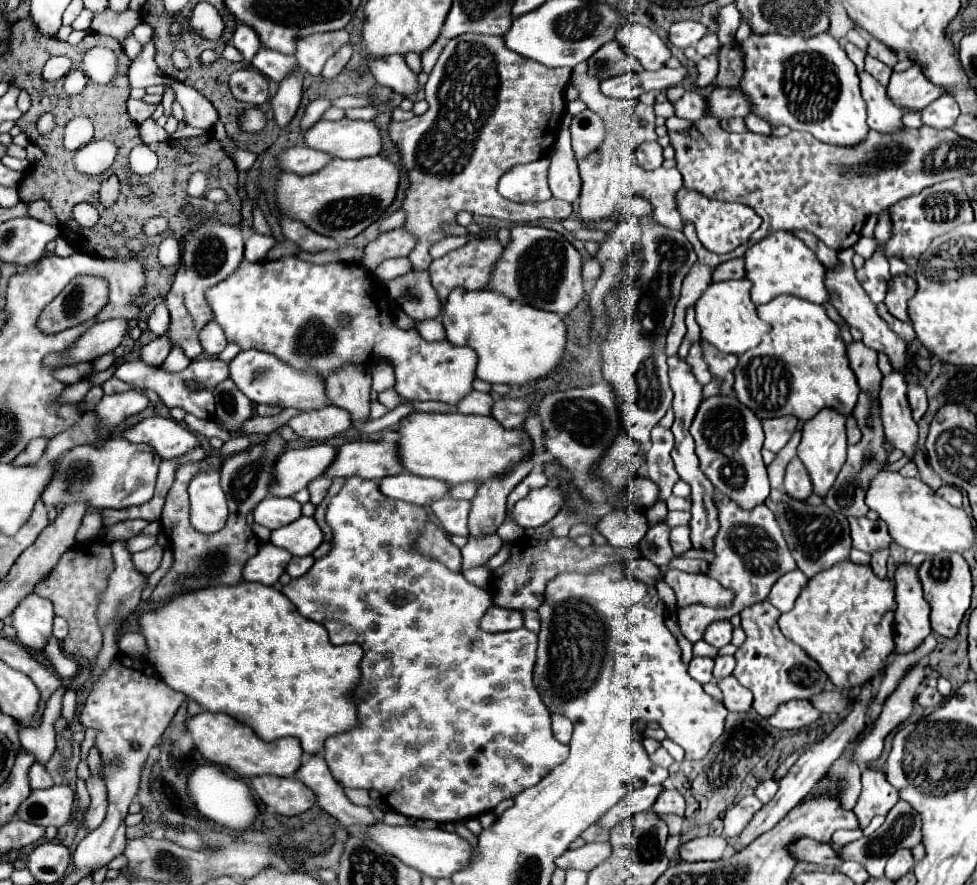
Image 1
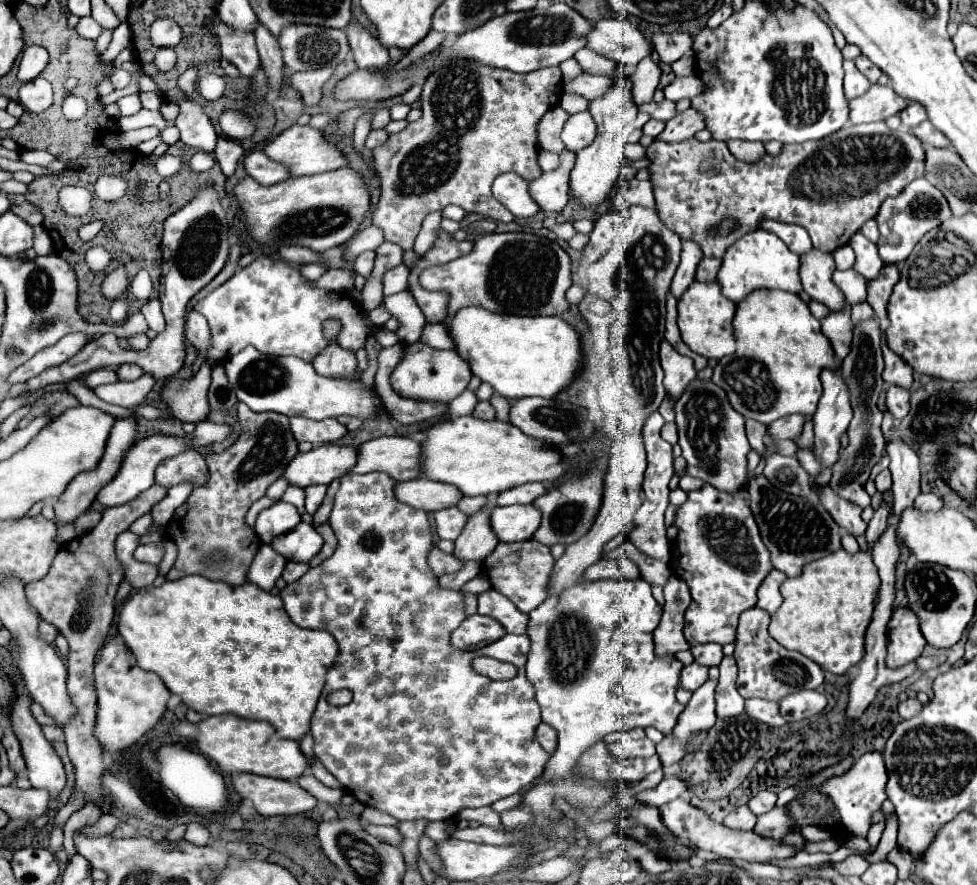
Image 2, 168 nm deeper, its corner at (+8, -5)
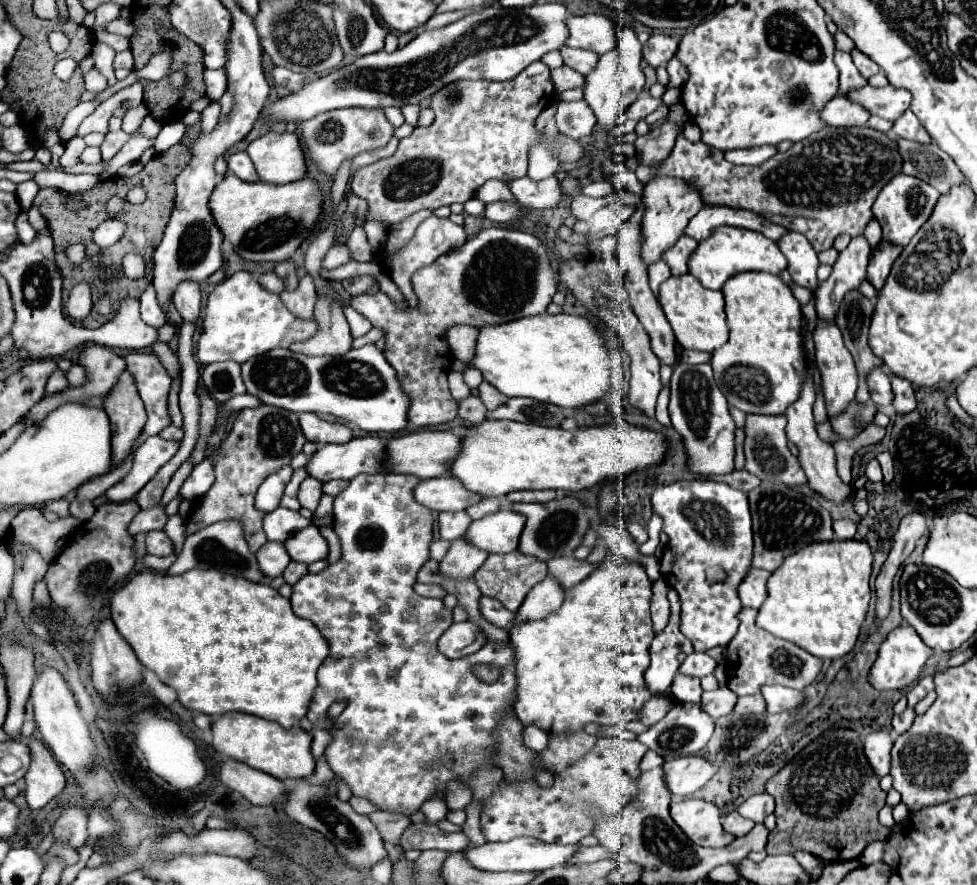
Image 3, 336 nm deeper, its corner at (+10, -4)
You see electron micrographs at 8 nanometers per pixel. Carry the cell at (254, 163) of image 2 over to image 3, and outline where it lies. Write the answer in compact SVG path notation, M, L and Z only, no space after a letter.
M236 152L228 158L228 170L234 172L240 180L246 180L246 182L256 182L258 180L258 174L256 174L256 168L250 160L250 156L246 152Z

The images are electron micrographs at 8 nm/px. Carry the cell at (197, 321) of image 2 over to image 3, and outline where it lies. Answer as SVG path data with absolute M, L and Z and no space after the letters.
M196 282L180 284L178 290L174 292L174 306L180 312L184 322L196 322L200 316L200 306L202 306L200 284Z

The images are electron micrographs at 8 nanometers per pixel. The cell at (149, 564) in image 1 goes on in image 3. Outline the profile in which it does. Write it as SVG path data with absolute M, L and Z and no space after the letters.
M152 530L148 532L148 538L146 538L146 552L152 556L168 556L172 554L172 542L162 530L160 532Z

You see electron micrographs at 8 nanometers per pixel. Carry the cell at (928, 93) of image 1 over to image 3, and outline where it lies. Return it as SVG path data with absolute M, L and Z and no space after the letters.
M840 94L822 110L822 120L826 120L826 124L830 126L864 126L868 118L870 112L866 108Z

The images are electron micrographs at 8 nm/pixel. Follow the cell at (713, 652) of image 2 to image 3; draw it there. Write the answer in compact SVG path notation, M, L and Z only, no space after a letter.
M692 652L680 666L680 672L682 674L690 674L690 676L706 676L706 674L712 674L714 668L716 668L716 660L708 654L700 654L700 652Z

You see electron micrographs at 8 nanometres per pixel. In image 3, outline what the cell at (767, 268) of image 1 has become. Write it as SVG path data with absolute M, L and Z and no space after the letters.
M718 228L718 232L710 236L710 240L698 244L696 252L692 254L688 262L688 268L690 268L690 274L698 276L704 288L722 290L726 280L730 280L732 276L740 272L768 272L778 276L780 272L788 268L788 262L784 254L780 252L778 244L758 232L750 232L742 228Z

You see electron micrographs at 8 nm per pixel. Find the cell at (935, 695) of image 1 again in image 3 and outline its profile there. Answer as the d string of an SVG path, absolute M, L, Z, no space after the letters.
M906 708L902 714L896 714L896 716L892 718L892 728L894 728L894 732L896 732L896 734L906 732L906 730L910 728L910 724L914 722L914 718L916 718L916 712L914 712L912 708Z

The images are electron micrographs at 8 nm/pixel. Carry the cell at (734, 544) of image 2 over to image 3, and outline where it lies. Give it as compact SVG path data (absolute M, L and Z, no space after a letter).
M684 480L658 486L652 494L652 508L664 518L662 530L670 538L664 546L660 572L680 594L680 632L694 644L696 652L726 646L740 626L738 586L752 568L754 550L746 492L724 482Z

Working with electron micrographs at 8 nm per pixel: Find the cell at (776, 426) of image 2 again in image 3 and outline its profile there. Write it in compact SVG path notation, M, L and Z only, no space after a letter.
M812 364L808 370L808 380L806 380L806 388L802 390L802 396L786 410L786 418L788 418L788 426L786 426L786 436L788 440L792 440L798 446L798 462L802 466L802 470L806 472L808 484L814 492L818 492L822 498L838 504L838 502L846 502L852 498L852 486L844 484L838 474L836 474L836 456L834 456L834 448L832 444L824 442L818 438L816 434L816 424L812 418L812 404L814 404L814 388L812 388Z

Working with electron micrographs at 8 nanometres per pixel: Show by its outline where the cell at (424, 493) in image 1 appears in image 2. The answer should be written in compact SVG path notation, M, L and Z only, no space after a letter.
M418 477L396 485L396 497L402 503L428 513L434 513L446 507L456 507L456 501L460 501L460 495L462 493L454 485L430 481L426 477Z

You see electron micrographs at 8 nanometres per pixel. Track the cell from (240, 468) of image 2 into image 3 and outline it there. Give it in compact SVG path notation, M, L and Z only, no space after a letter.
M272 406L240 410L234 420L230 436L212 454L216 480L212 488L200 500L196 500L194 508L186 516L186 536L214 522L236 520L242 524L244 538L248 542L250 552L254 554L266 542L266 536L262 532L264 512L258 512L254 508L256 490L270 474L288 466L292 458L298 452L302 452L304 442L306 438L302 436L302 430L298 428L298 414L286 412L282 408L272 408Z

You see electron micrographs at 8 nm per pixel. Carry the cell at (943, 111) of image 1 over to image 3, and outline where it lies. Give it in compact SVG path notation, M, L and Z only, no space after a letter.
M884 86L884 88L860 88L848 94L854 102L862 104L868 112L872 112L874 116L880 116L884 120L894 122L896 118L902 116L902 112L906 112L912 104L912 94L908 90L902 88L894 88L894 86Z

